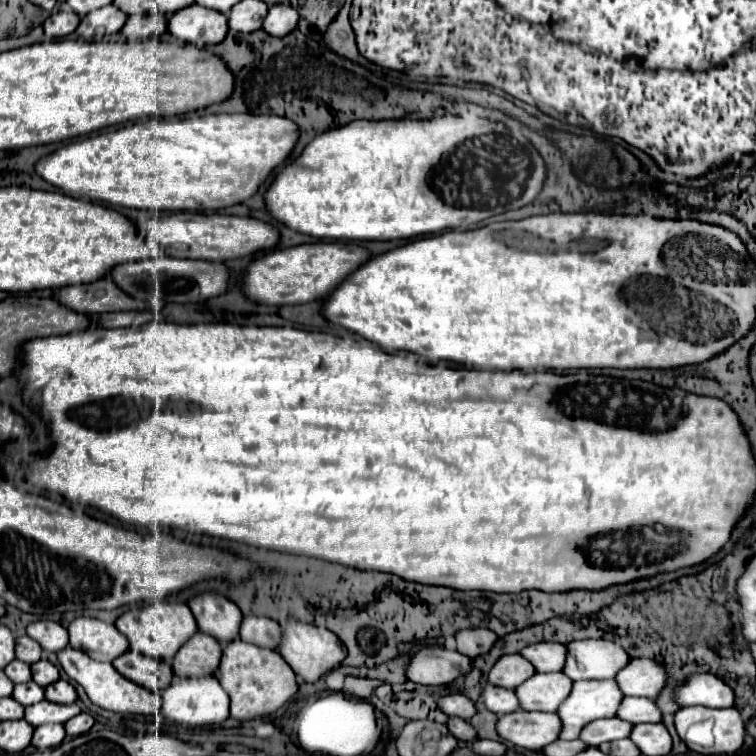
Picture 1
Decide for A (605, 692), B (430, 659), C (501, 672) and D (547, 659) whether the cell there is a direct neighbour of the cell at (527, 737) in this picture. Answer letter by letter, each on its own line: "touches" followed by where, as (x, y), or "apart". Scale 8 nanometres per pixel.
A: touches (561, 724)
B: apart
C: apart
D: apart

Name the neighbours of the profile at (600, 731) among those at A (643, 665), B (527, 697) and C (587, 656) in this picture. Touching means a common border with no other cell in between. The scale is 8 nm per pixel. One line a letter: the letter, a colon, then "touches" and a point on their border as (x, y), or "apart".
A: apart
B: apart
C: apart

